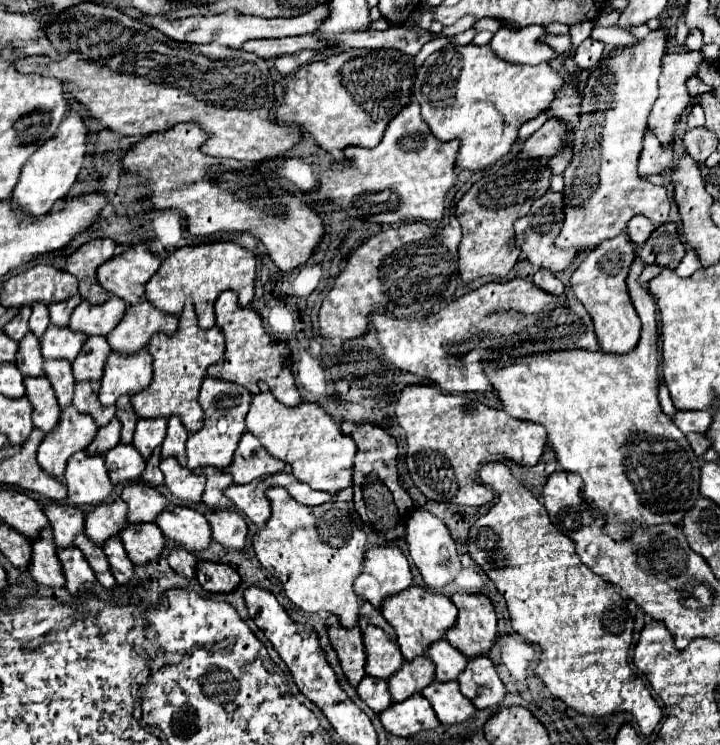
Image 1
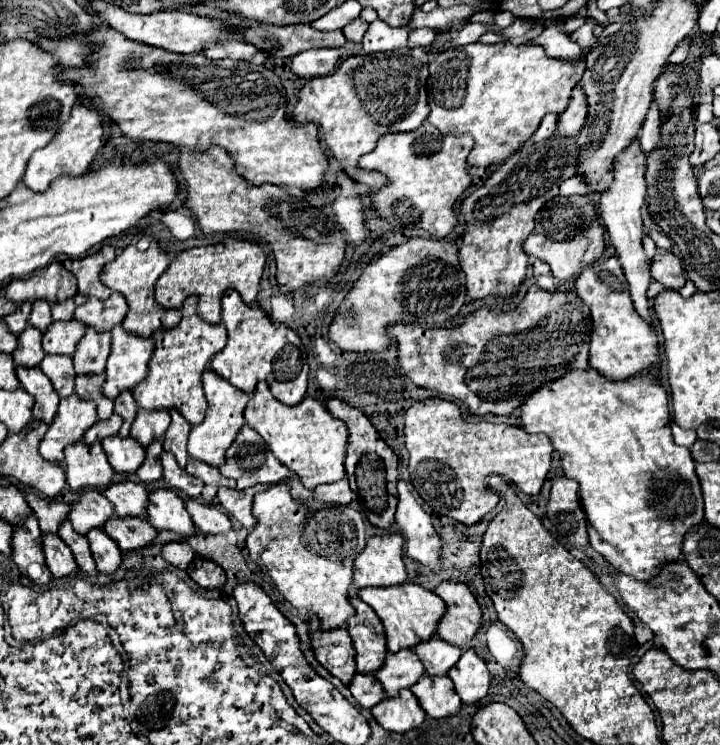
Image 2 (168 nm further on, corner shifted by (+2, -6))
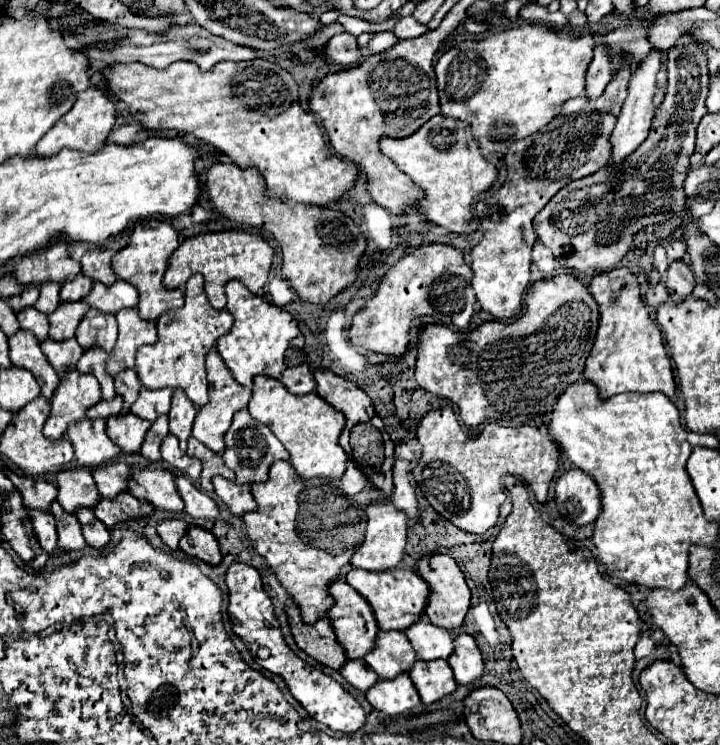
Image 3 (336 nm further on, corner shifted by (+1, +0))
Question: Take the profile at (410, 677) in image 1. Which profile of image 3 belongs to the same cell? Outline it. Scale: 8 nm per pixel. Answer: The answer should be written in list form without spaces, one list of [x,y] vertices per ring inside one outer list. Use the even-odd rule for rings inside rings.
[[[379,631],[377,645],[373,653],[365,655],[365,661],[379,675],[379,679],[389,681],[401,673],[409,673],[417,661],[417,655],[405,633]]]

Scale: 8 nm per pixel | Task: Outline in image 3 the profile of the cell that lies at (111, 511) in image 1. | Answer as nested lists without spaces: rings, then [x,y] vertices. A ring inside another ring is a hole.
[[[89,469],[61,471],[57,475],[57,489],[57,501],[67,513],[75,513],[79,507],[93,509],[101,499]]]

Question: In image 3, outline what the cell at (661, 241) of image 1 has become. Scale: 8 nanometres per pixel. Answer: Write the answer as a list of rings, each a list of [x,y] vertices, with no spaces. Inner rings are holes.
[[[673,261],[665,273],[665,285],[671,301],[683,301],[695,285],[695,277],[691,267],[685,261]]]

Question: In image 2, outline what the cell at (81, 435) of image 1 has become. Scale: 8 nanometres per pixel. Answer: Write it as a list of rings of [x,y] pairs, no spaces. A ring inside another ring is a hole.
[[[68,395],[60,399],[58,413],[48,425],[44,439],[40,441],[40,455],[48,461],[62,461],[64,447],[84,437],[86,429],[98,421],[96,403],[80,399],[80,395]]]

